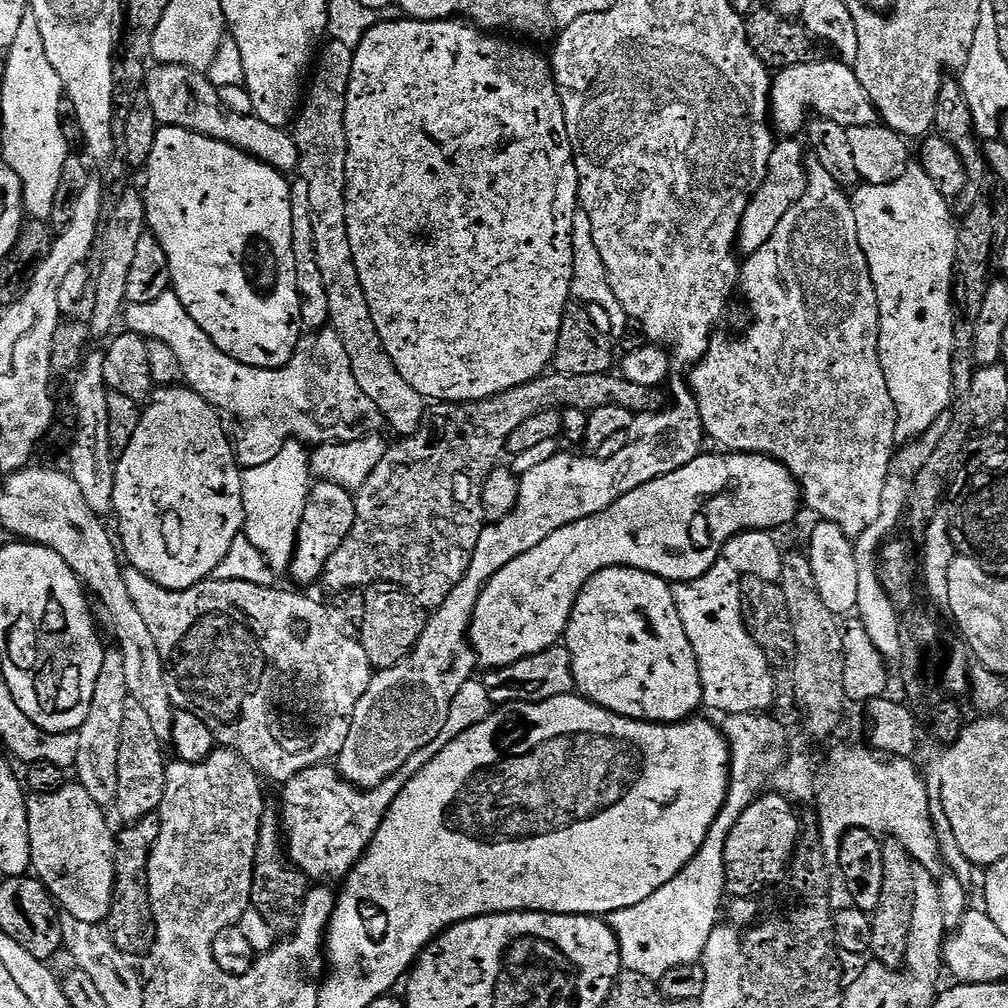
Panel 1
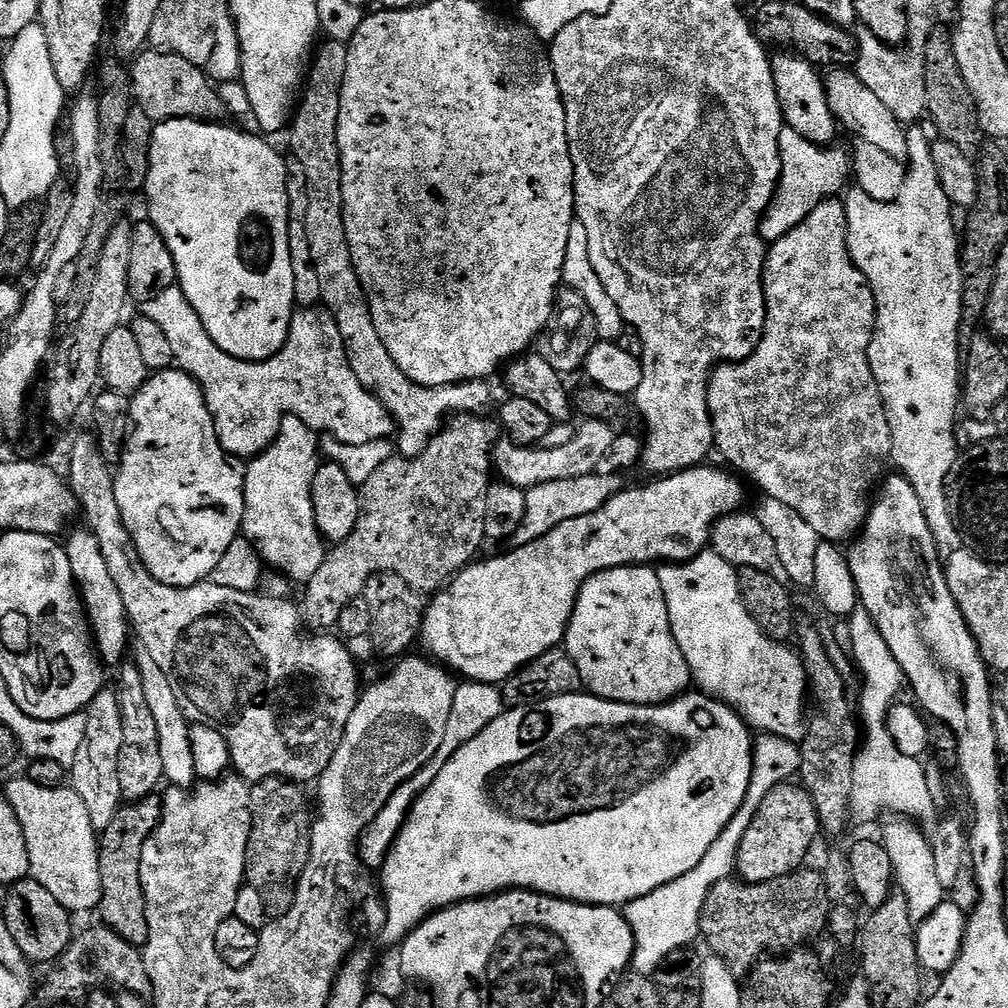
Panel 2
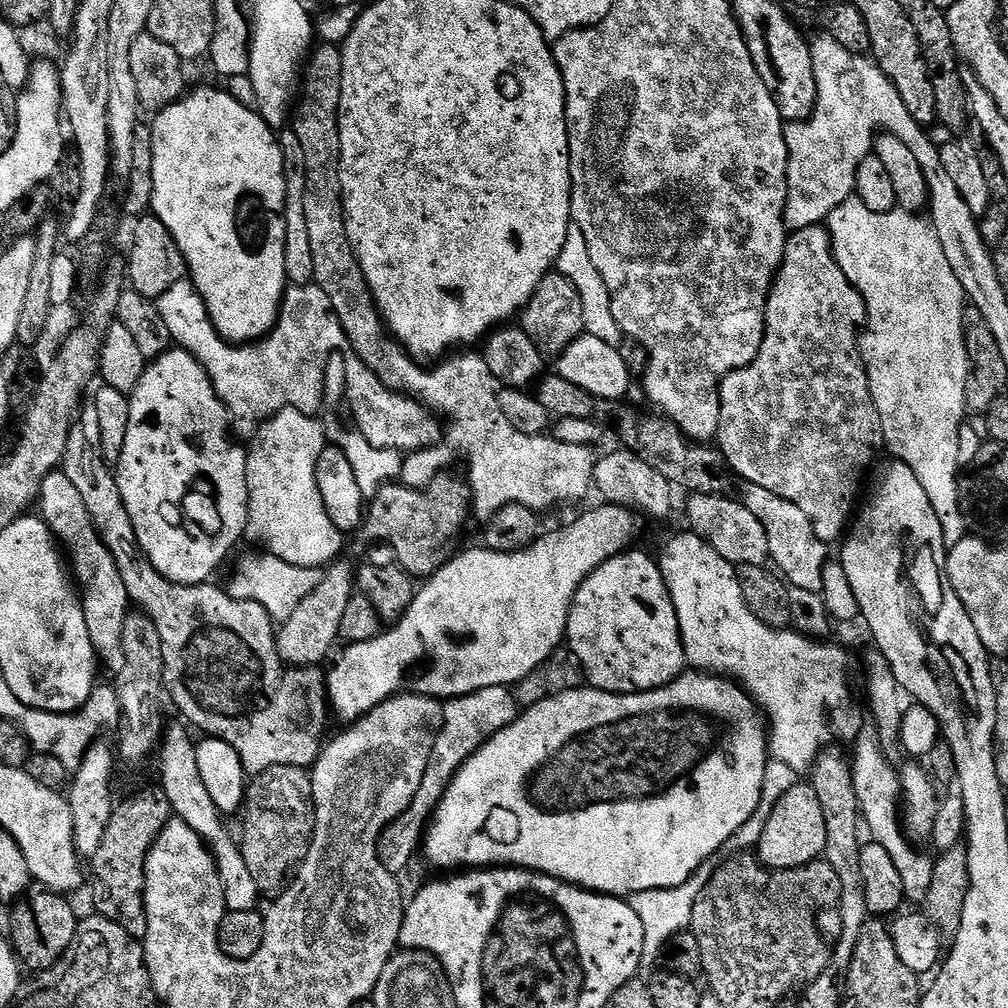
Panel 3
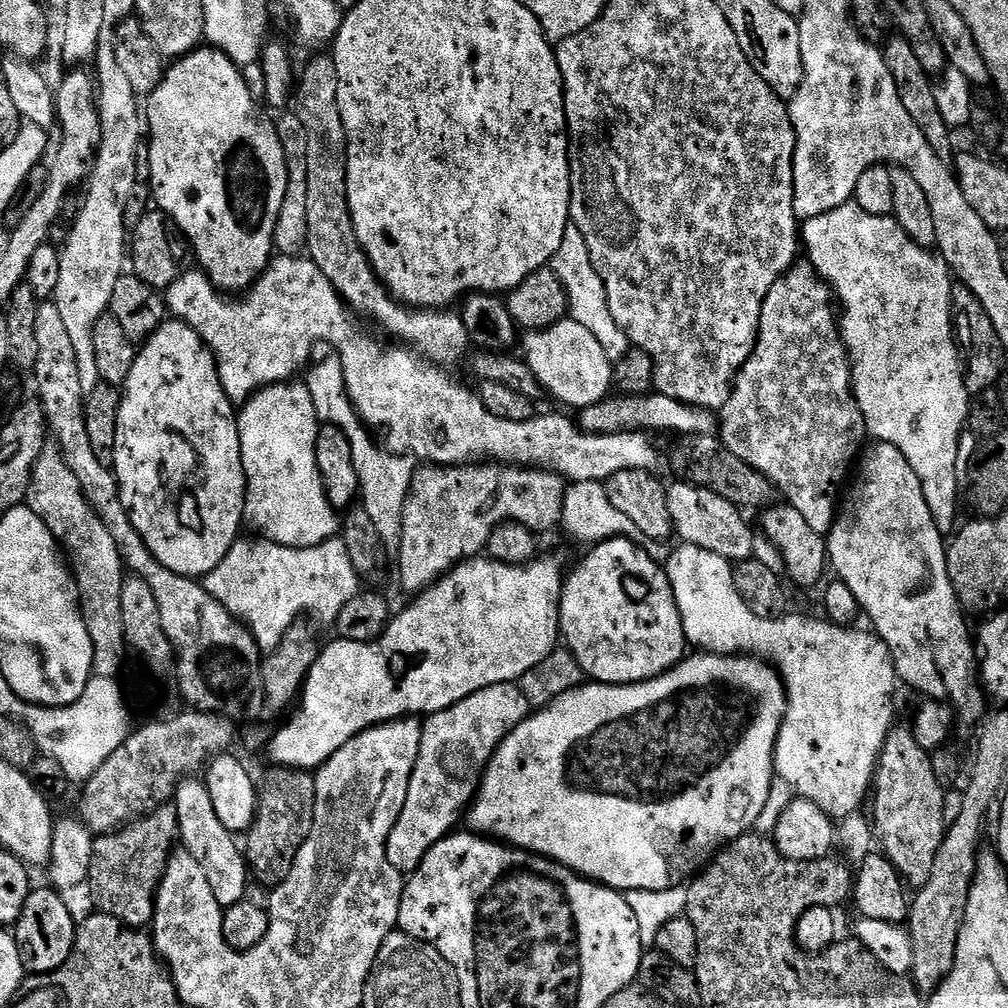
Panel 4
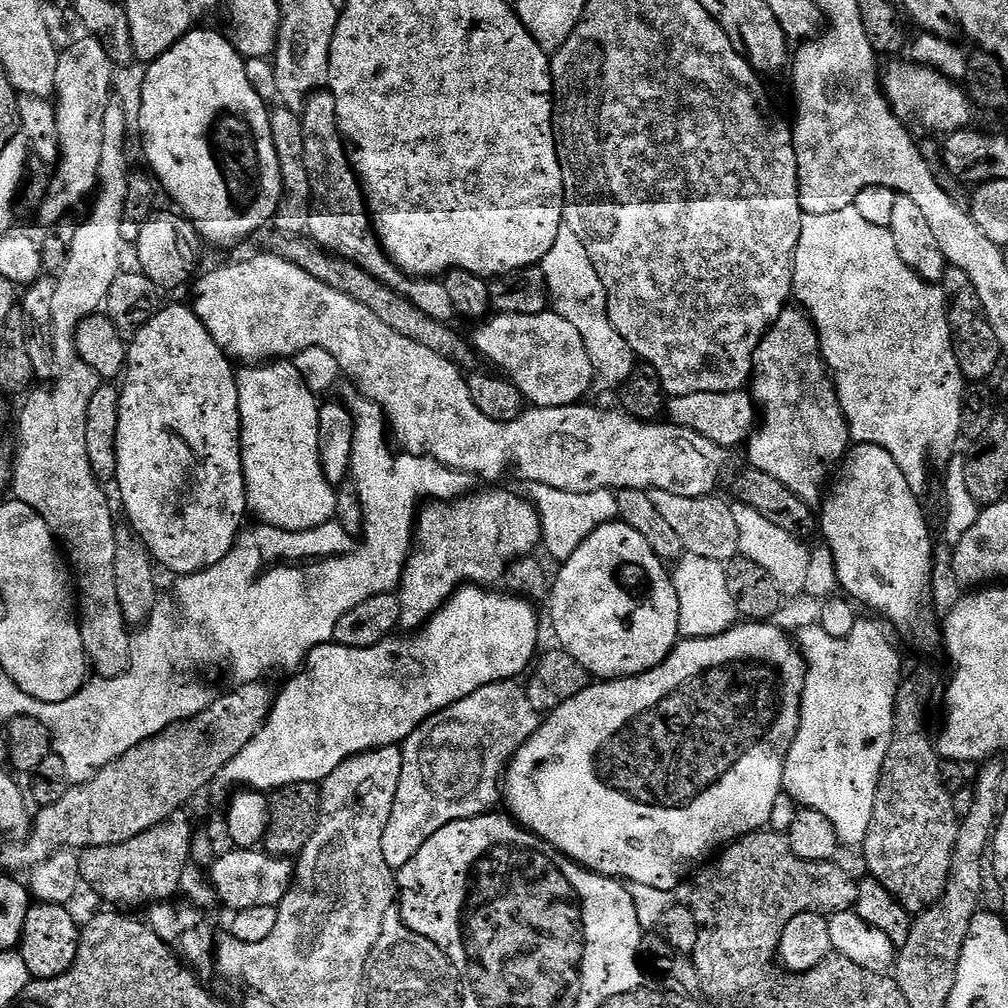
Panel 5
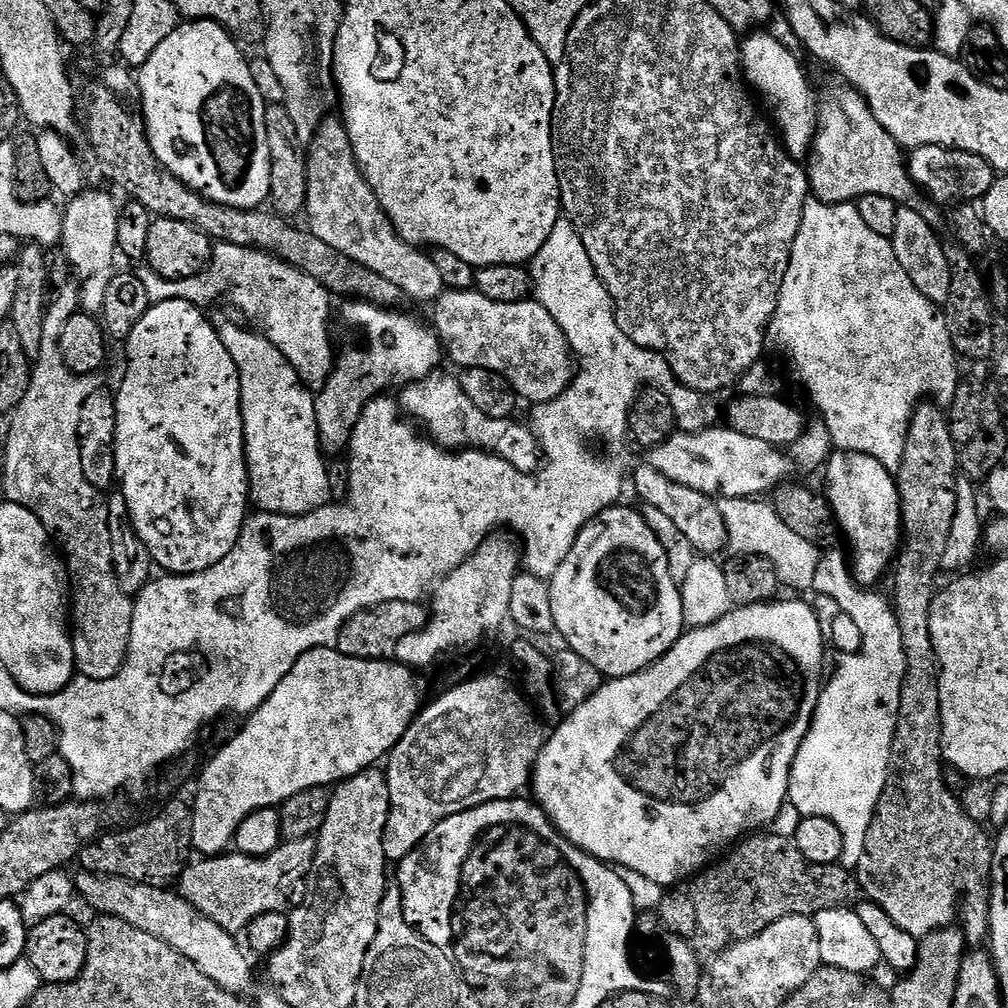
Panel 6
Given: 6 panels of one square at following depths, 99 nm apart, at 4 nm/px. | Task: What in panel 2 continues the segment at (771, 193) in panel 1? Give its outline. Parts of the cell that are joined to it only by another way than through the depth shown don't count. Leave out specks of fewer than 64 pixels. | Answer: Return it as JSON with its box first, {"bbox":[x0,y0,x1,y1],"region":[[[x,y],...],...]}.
{"bbox":[760,126,850,242],"region":[[[786,126],[780,132],[780,182],[760,219],[760,236],[765,242],[775,242],[790,234],[790,230],[805,220],[814,206],[845,191],[844,183],[850,180],[850,156],[845,149],[843,152],[836,147],[806,142],[802,134],[794,134],[794,130]]]}

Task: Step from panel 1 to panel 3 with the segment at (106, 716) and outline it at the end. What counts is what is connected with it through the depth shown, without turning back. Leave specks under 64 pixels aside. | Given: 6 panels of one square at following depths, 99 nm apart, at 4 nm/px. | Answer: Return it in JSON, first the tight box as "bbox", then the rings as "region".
{"bbox":[66,738,118,858],"region":[[[100,738],[84,751],[82,762],[74,769],[74,775],[71,777],[66,795],[74,818],[74,846],[82,858],[98,854],[98,846],[102,846],[102,834],[106,834],[106,826],[110,822],[114,807],[112,771],[115,770],[116,764],[118,765],[118,760],[114,755],[113,745],[111,748],[104,738]]]}

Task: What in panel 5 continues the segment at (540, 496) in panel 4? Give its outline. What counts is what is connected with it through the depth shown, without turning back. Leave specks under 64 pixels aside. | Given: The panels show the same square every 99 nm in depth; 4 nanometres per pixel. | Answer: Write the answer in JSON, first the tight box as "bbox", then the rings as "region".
{"bbox":[400,486,542,630],"region":[[[492,486],[489,492],[473,490],[467,496],[447,502],[428,502],[419,509],[414,525],[414,547],[400,579],[400,628],[419,630],[447,602],[457,588],[465,586],[496,586],[505,579],[509,563],[522,556],[531,556],[542,544],[540,513],[527,495],[507,492]]]}

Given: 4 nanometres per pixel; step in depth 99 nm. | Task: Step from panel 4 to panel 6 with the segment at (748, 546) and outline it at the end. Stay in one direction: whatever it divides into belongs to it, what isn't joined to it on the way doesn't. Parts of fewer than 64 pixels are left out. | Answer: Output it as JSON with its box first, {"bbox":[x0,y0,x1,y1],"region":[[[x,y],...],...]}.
{"bbox":[630,462,730,554],"region":[[[647,462],[633,476],[630,476],[630,484],[636,487],[636,492],[641,496],[644,504],[654,506],[662,514],[670,518],[671,521],[686,534],[688,541],[697,553],[716,554],[720,552],[730,540],[730,524],[726,519],[726,512],[716,505],[717,501],[711,496],[702,494],[698,490],[690,490],[690,486],[682,486],[678,482],[672,482],[666,478],[666,474],[660,474],[654,465]]]}

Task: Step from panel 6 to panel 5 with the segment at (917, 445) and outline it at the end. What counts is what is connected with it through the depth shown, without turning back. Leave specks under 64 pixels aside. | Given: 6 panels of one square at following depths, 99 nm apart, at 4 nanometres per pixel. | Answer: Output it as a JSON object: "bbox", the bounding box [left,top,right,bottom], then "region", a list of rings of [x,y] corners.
{"bbox":[862,661,961,914],"region":[[[903,661],[890,750],[886,750],[886,762],[880,771],[870,830],[862,845],[864,864],[868,867],[867,875],[882,882],[882,886],[886,886],[886,890],[894,894],[904,909],[913,914],[925,912],[943,896],[961,822],[961,817],[954,812],[952,794],[946,790],[939,777],[941,757],[937,753],[933,733],[928,733],[928,711],[932,708],[932,699],[936,696],[939,684],[939,674],[926,661]]]}

